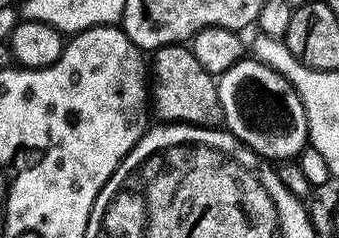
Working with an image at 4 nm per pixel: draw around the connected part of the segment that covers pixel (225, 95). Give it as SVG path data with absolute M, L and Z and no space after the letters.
M253 58L237 60L222 76L217 77L219 102L222 107L222 124L242 144L247 144L258 156L267 156L273 162L290 162L308 144L309 126L306 110L293 85L276 70Z

